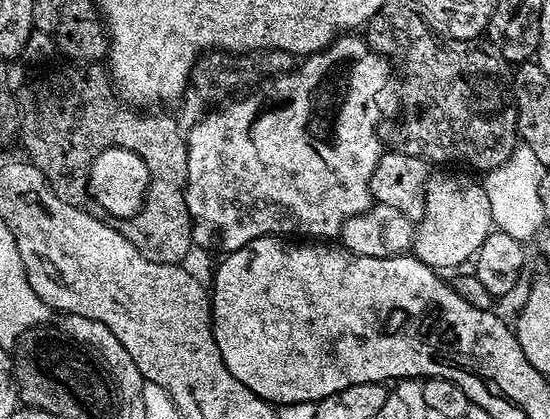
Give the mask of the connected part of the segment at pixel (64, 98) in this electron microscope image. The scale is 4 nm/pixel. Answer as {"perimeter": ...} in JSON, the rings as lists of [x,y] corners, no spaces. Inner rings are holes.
{"perimeter":[[[73,63],[65,65],[62,71],[53,71],[50,75],[45,75],[42,79],[33,79],[25,88],[20,88],[19,102],[21,105],[21,133],[19,143],[25,146],[28,162],[33,163],[39,169],[39,173],[45,175],[45,180],[48,181],[50,189],[61,198],[67,201],[67,205],[75,205],[76,207],[84,207],[91,214],[100,216],[102,209],[96,201],[90,198],[89,194],[89,170],[92,167],[92,162],[95,161],[98,154],[108,147],[122,147],[123,149],[133,150],[146,162],[147,169],[150,171],[150,183],[147,201],[142,205],[141,211],[135,213],[129,219],[112,220],[112,227],[116,229],[123,237],[127,237],[127,241],[131,241],[131,245],[135,245],[135,249],[139,249],[139,253],[143,253],[143,257],[147,257],[156,263],[176,263],[178,265],[186,262],[185,258],[189,255],[189,250],[194,250],[193,242],[193,222],[191,221],[191,213],[187,209],[187,201],[185,200],[185,182],[187,181],[187,149],[189,148],[186,136],[183,134],[183,127],[176,123],[169,115],[164,115],[164,110],[161,109],[138,109],[119,98],[118,92],[115,90],[115,84],[106,68],[101,63]]]}

